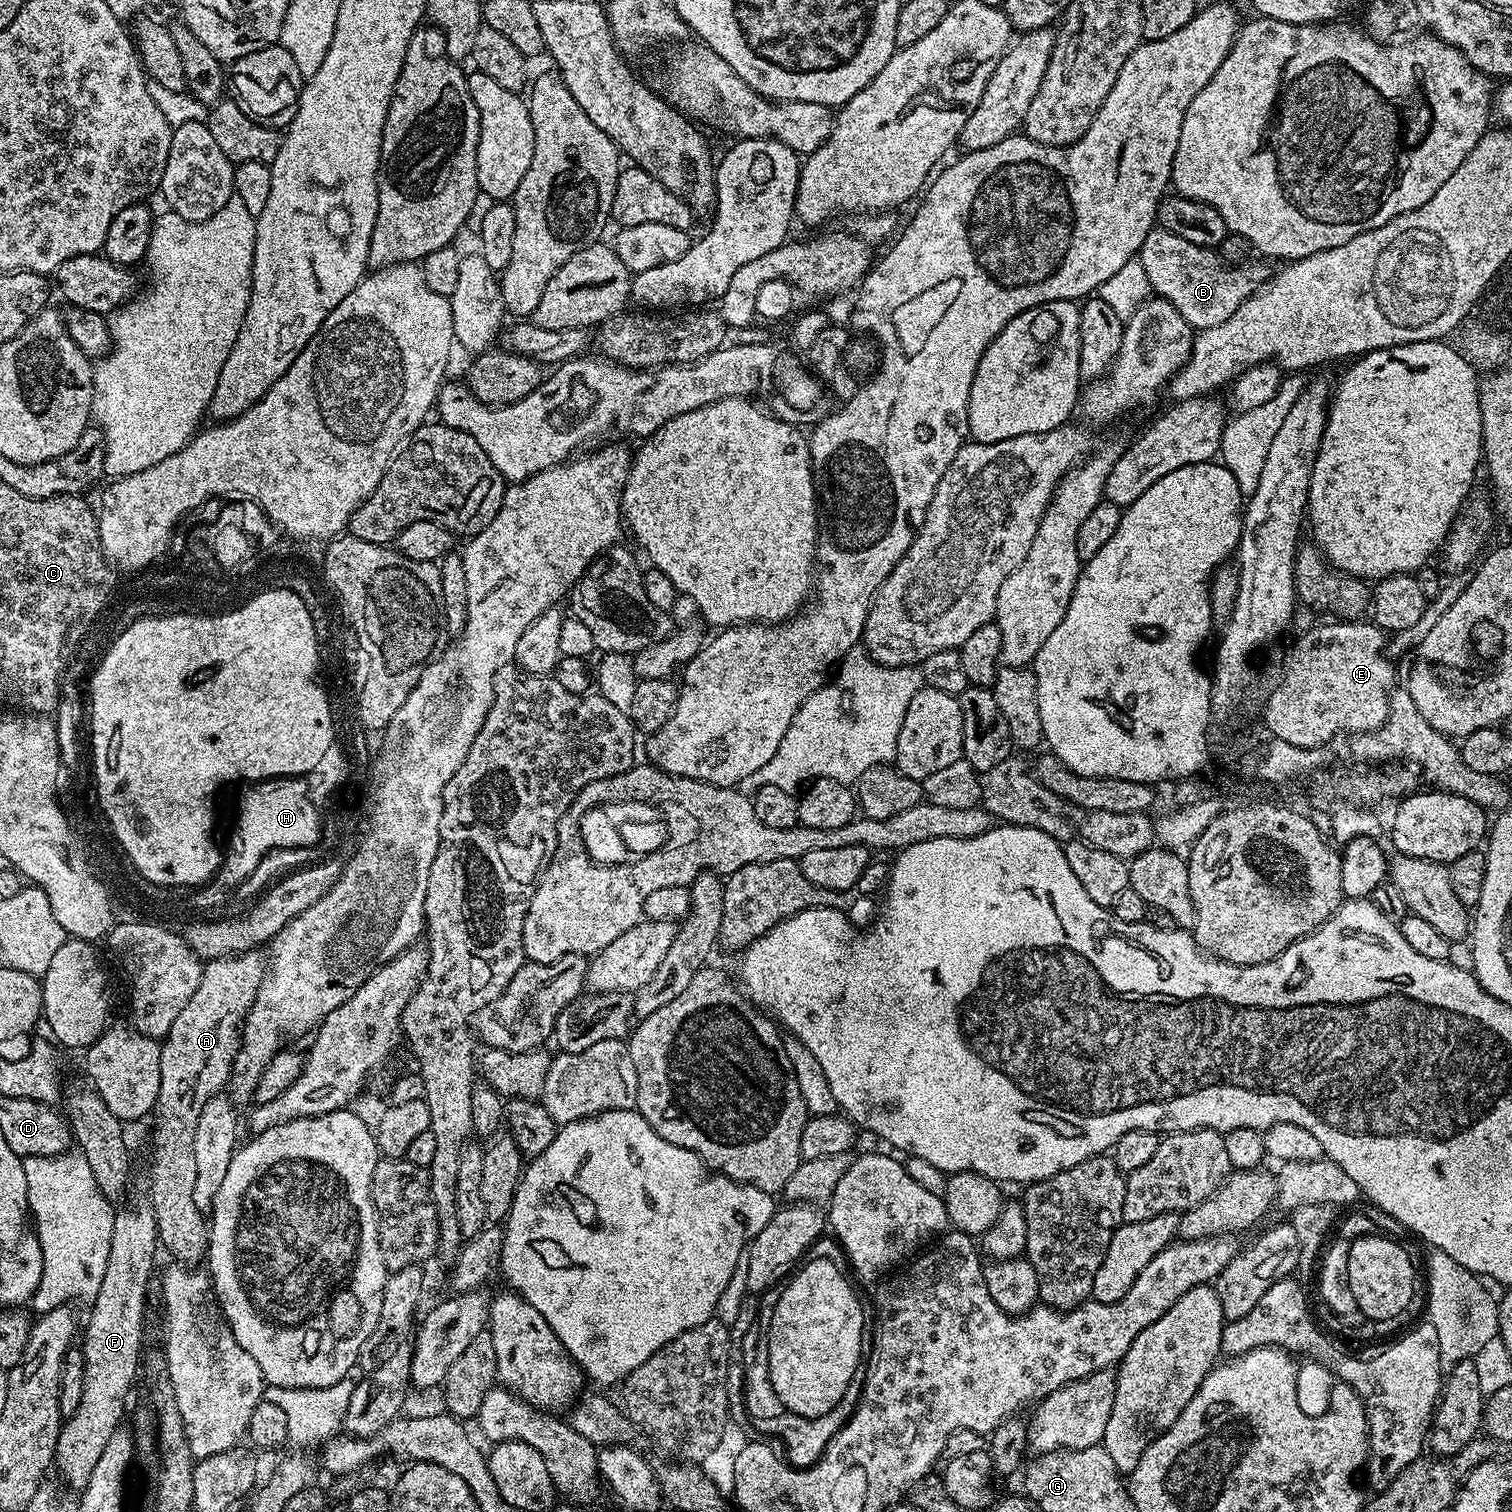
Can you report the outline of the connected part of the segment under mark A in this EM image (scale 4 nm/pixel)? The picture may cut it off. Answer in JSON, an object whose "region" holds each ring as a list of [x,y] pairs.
{"region":[[[259,951],[244,952],[240,956],[227,956],[210,960],[204,964],[202,982],[190,997],[190,1002],[182,1006],[182,1014],[174,1018],[168,1035],[160,1045],[162,1058],[162,1082],[158,1086],[158,1098],[154,1109],[156,1116],[156,1138],[152,1142],[152,1197],[150,1203],[156,1219],[156,1234],[159,1243],[172,1256],[177,1256],[184,1266],[196,1266],[205,1259],[208,1250],[208,1229],[205,1213],[198,1210],[194,1202],[194,1181],[198,1174],[198,1158],[194,1158],[194,1130],[202,1114],[202,1106],[210,1102],[214,1095],[223,1093],[231,1081],[232,1068],[236,1065],[236,1055],[240,1053],[244,1016],[248,1007],[256,1001],[258,986],[266,979],[266,960]]]}

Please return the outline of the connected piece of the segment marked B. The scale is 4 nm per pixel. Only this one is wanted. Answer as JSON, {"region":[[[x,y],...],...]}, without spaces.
{"region":[[[1153,227],[1150,234],[1146,234],[1146,242],[1142,242],[1138,259],[1142,262],[1142,270],[1146,270],[1148,287],[1159,299],[1168,300],[1186,318],[1188,325],[1193,330],[1209,328],[1210,326],[1222,326],[1242,302],[1251,298],[1261,283],[1262,277],[1249,266],[1233,266],[1225,264],[1219,255],[1211,248],[1203,248],[1194,242],[1186,242],[1186,238],[1178,238],[1178,234],[1170,234],[1162,227]]]}

